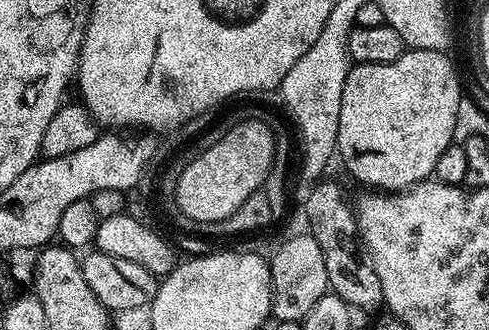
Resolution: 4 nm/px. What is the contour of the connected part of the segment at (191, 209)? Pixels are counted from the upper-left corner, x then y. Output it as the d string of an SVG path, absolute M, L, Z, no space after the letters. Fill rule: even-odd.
M246 119L230 128L230 132L203 152L198 160L186 165L177 184L177 208L183 217L190 221L226 220L238 208L242 208L246 196L261 189L264 181L272 174L272 161L275 160L276 140L272 130L258 119Z

